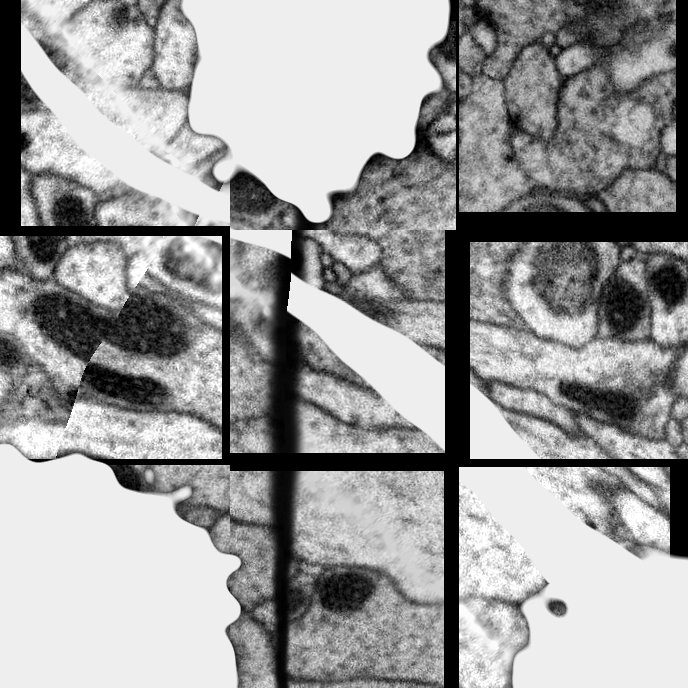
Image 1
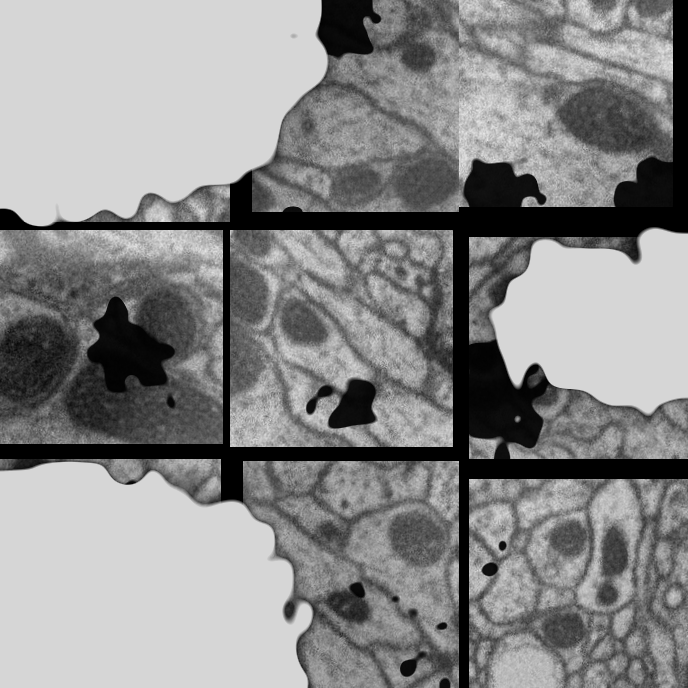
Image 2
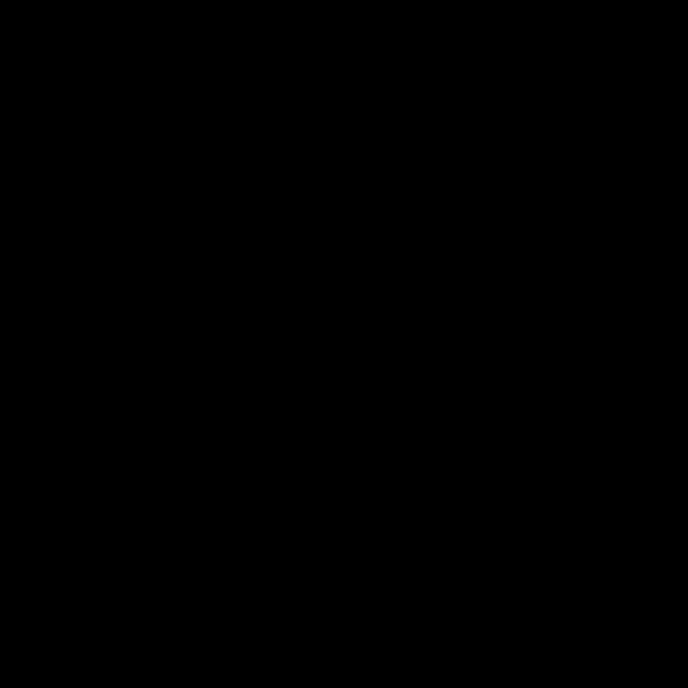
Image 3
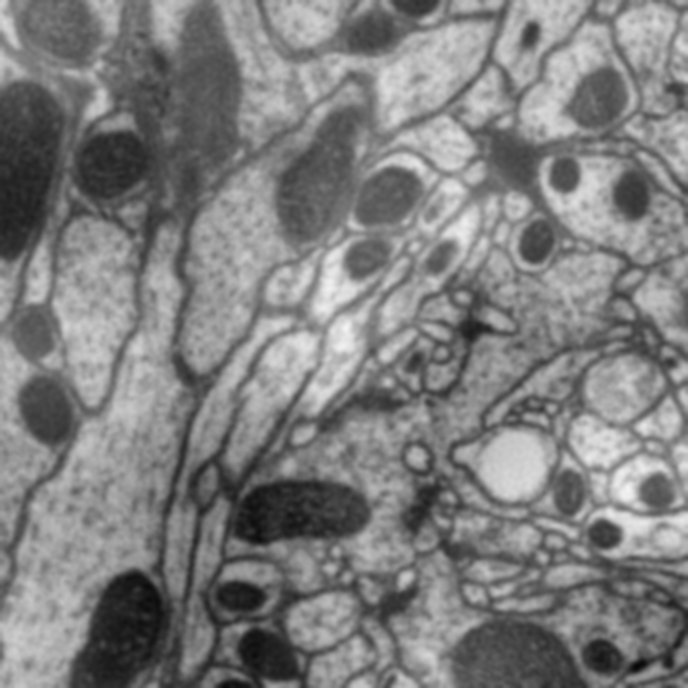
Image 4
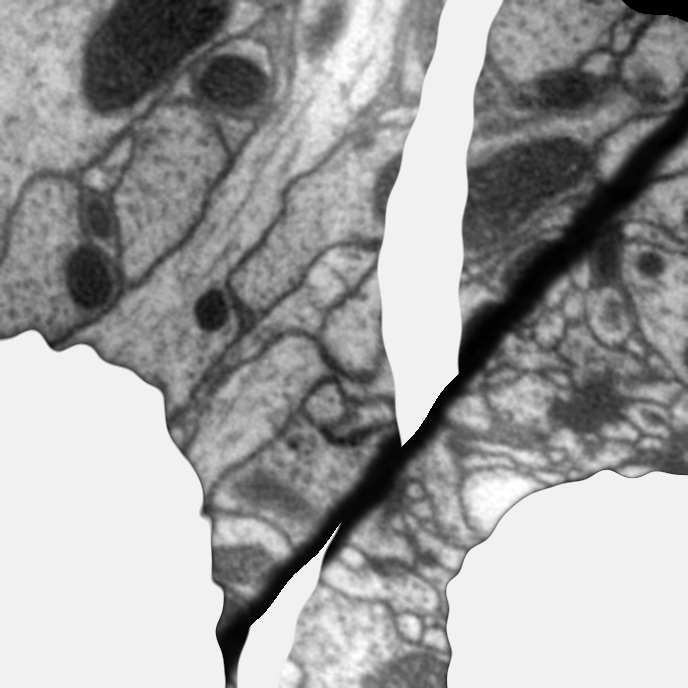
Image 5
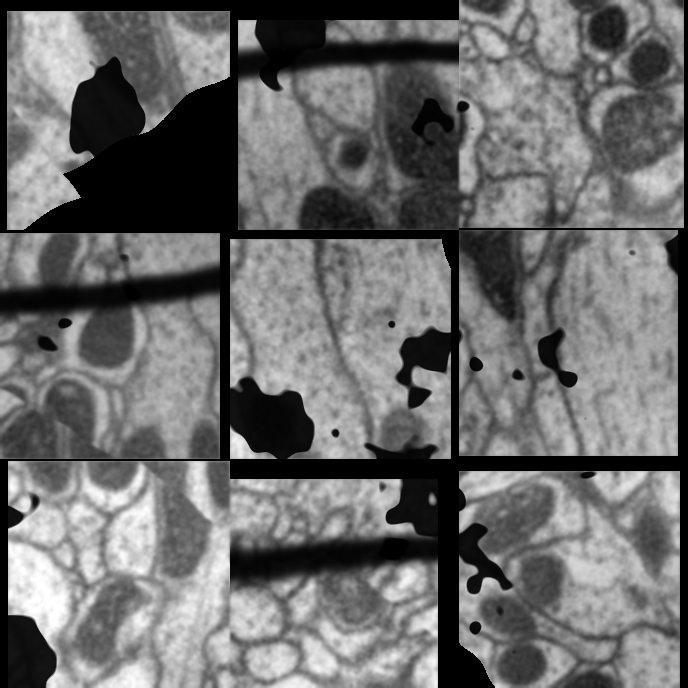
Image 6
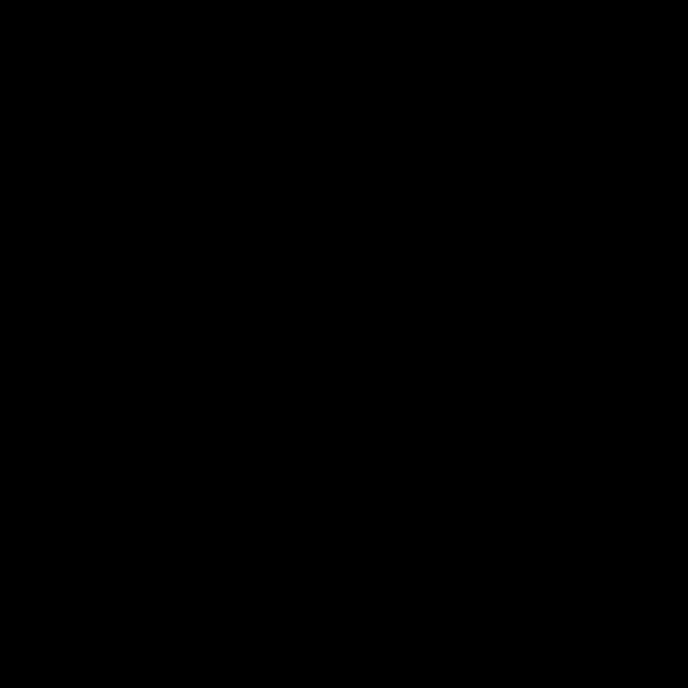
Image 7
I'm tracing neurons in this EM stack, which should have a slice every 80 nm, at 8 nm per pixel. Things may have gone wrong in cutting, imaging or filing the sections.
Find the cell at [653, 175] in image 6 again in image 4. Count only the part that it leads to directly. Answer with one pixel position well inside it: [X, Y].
[250, 589]

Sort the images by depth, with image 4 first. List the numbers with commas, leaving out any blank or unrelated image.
4, 2, 5, 1, 6

